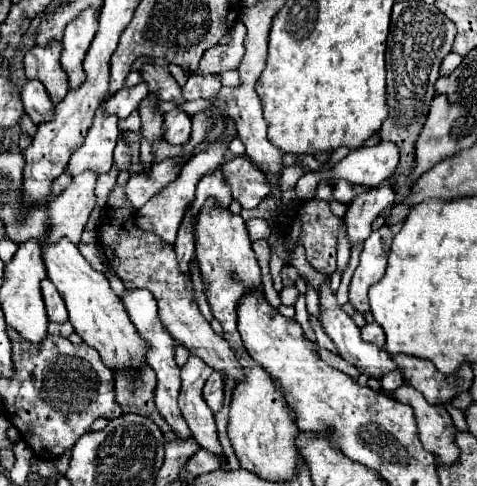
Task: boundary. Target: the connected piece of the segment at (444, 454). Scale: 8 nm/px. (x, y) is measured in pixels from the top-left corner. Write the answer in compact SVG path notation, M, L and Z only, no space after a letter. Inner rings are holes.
M400 385L392 397L400 403L408 403L414 409L420 441L426 451L434 453L442 465L458 463L456 427L444 405L430 405L420 391L410 385Z

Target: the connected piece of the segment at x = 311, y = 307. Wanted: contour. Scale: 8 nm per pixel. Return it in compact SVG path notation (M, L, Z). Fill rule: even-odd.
M308 287L306 291L306 301L308 301L308 313L318 319L320 317L320 297L312 287Z

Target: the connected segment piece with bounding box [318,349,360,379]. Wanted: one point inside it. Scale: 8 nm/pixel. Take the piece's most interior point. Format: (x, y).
(333, 360)

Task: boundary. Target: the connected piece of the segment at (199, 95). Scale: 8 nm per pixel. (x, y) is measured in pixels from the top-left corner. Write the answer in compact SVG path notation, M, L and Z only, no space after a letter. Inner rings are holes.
M198 75L188 77L188 83L182 87L182 97L186 101L196 99L214 99L220 89L220 77L218 75Z

